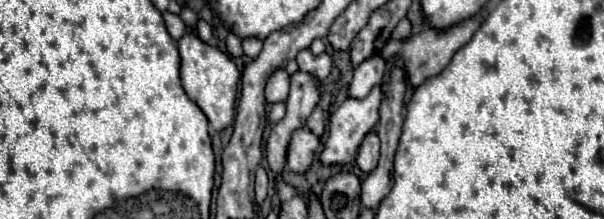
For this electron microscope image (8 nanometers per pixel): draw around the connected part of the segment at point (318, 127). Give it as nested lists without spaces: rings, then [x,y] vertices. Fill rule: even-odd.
[[[316,107],[313,113],[308,117],[306,126],[318,137],[321,137],[324,133],[324,116],[323,110],[320,107]]]

